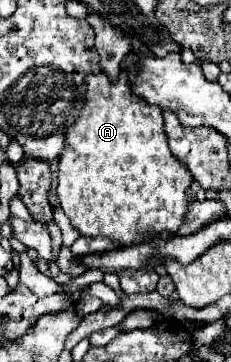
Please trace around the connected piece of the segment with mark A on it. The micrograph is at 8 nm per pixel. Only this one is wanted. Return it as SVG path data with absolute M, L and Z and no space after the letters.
M121 72L117 82L111 82L105 74L91 74L87 78L87 104L67 132L67 146L59 156L57 176L59 204L69 216L71 226L87 238L105 236L123 246L141 244L153 234L177 234L189 212L187 188L193 178L189 170L173 158L167 146L161 108L133 94L127 72Z

